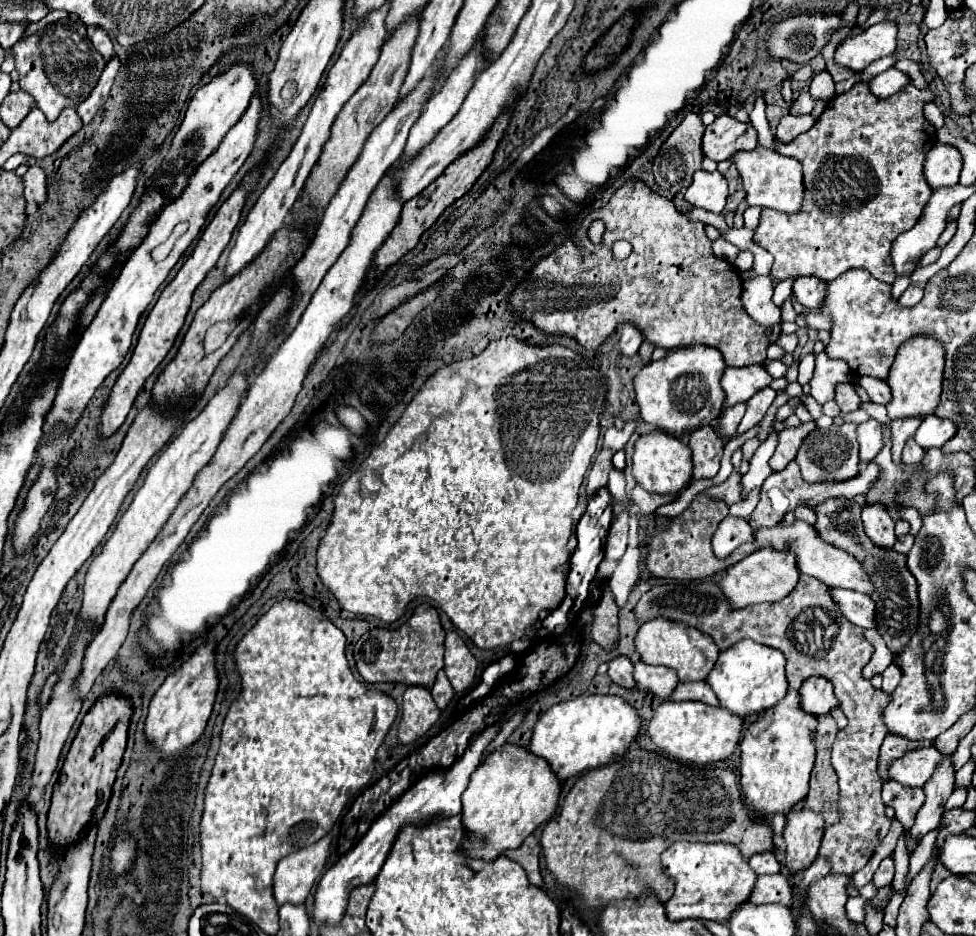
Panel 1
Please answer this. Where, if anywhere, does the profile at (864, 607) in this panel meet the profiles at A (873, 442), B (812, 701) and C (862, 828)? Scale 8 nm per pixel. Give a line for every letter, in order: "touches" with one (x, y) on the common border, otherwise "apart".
A: apart
B: apart
C: touches (842, 611)

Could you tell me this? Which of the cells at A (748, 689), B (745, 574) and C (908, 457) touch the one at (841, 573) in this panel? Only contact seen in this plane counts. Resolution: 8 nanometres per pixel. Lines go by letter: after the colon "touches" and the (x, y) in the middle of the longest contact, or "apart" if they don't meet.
A: apart
B: touches (789, 550)
C: apart

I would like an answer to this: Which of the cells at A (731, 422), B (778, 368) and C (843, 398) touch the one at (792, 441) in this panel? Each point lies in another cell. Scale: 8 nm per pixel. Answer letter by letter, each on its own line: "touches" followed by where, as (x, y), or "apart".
A: apart
B: apart
C: apart

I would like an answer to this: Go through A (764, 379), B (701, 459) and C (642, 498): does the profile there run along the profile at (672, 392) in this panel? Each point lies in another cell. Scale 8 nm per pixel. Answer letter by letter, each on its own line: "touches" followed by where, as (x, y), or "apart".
A: touches (722, 388)
B: touches (697, 427)
C: apart

